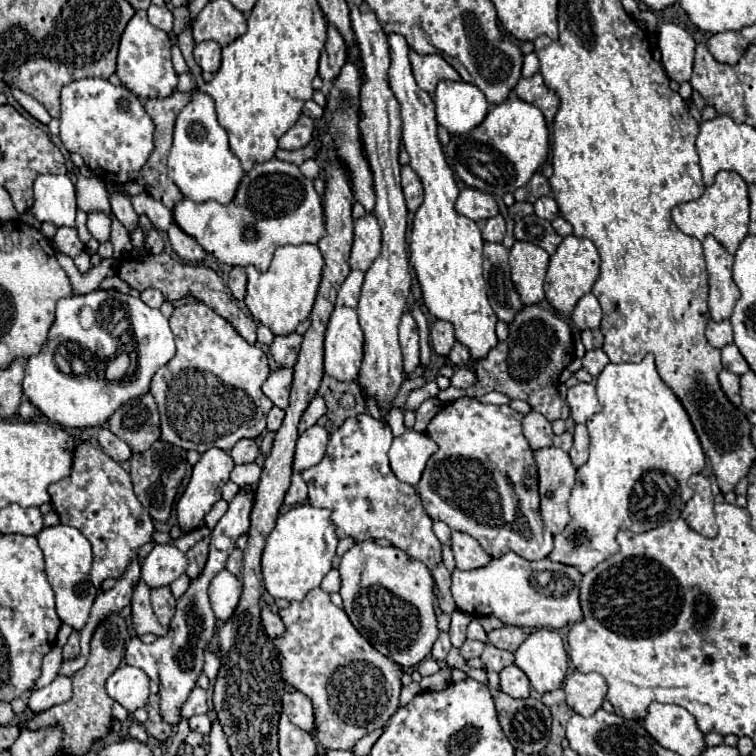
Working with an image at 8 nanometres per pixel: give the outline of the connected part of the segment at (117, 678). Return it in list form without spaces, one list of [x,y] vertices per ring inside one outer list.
[[[122,663],[106,681],[106,693],[118,701],[124,709],[134,713],[138,707],[148,703],[150,679],[148,675],[132,665]]]

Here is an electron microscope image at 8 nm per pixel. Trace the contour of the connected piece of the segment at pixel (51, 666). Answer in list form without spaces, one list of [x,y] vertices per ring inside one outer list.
[[[54,645],[54,647],[50,649],[50,653],[44,657],[40,679],[36,681],[36,685],[34,685],[28,693],[32,693],[34,689],[40,689],[40,687],[46,687],[48,683],[52,683],[52,679],[58,677],[60,665],[62,665],[62,647],[60,647],[60,645]]]

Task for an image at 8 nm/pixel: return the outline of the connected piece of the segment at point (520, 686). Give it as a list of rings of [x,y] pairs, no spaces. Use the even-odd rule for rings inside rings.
[[[508,665],[500,671],[500,689],[516,699],[528,697],[530,695],[530,681],[520,667]]]

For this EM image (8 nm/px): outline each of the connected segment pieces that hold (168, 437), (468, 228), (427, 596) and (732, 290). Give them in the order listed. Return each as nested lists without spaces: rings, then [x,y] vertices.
[[[200,301],[176,307],[170,317],[170,327],[176,341],[176,355],[156,371],[150,383],[150,393],[154,395],[160,411],[162,441],[178,445],[186,451],[194,449],[204,453],[210,447],[230,451],[238,439],[258,437],[266,429],[266,413],[272,407],[272,401],[260,389],[270,375],[266,353],[260,347],[246,343],[226,319]]]
[[[390,33],[390,69],[388,79],[390,87],[402,107],[402,145],[410,155],[410,167],[418,173],[422,187],[424,187],[424,201],[418,207],[414,221],[412,221],[412,235],[410,235],[410,261],[414,265],[422,299],[428,311],[436,319],[446,319],[454,325],[456,339],[470,349],[474,359],[484,359],[492,347],[496,347],[496,313],[492,311],[484,287],[482,277],[482,235],[478,225],[458,215],[454,209],[456,197],[460,193],[454,171],[446,163],[440,139],[438,139],[438,121],[436,121],[436,107],[432,97],[422,91],[412,75],[412,67],[408,61],[408,43],[402,35]]]
[[[364,541],[342,555],[338,571],[342,577],[344,611],[376,651],[406,669],[416,667],[430,655],[440,629],[434,613],[434,579],[424,563],[408,559],[404,551],[392,545],[382,547]]]
[[[710,235],[702,241],[702,245],[710,273],[710,297],[708,297],[710,315],[714,321],[724,321],[730,319],[732,307],[740,297],[740,289],[732,281],[734,257],[726,253],[726,249]]]

